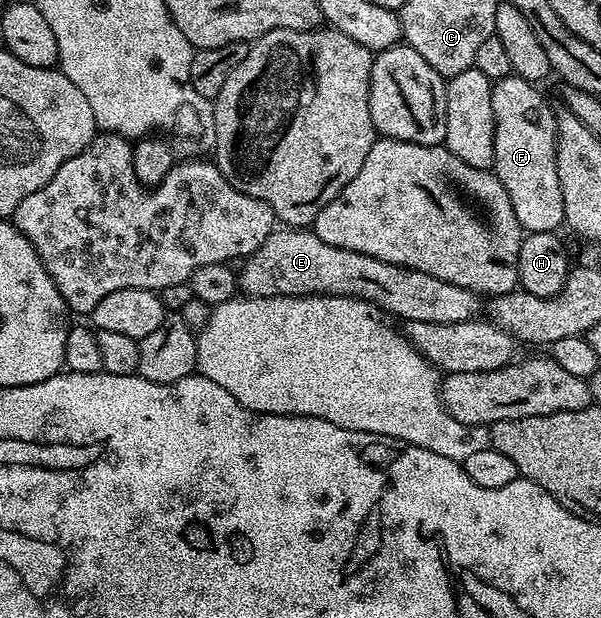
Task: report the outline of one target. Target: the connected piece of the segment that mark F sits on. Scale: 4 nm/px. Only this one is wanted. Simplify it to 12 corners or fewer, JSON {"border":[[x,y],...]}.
{"border":[[493,82],[495,159],[522,230],[565,225],[557,113]]}

